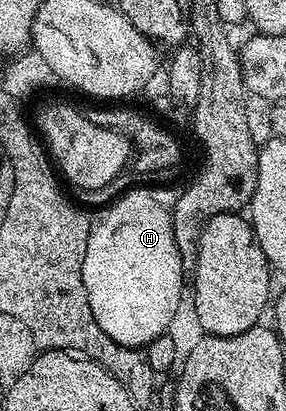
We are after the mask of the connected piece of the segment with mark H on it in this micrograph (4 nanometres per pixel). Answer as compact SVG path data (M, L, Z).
M137 187L121 196L115 203L93 213L90 218L89 233L87 241L87 252L83 259L83 283L87 289L88 304L91 305L92 316L99 322L99 327L117 344L124 347L144 348L155 339L155 337L166 334L172 326L174 315L180 310L183 301L183 273L185 266L175 243L173 211L177 204L180 190L173 187Z

